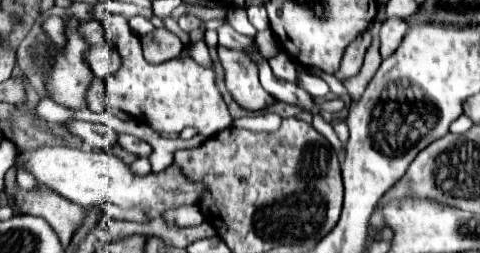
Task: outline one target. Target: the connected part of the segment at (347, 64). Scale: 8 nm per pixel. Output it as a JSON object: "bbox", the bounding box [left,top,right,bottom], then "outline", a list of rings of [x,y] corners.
{"bbox":[333,32,373,82],"outline":[[[363,32],[353,44],[349,44],[349,48],[345,48],[345,56],[341,60],[341,68],[333,74],[339,82],[359,74],[361,64],[363,64],[363,56],[365,56],[367,48],[371,46],[371,42],[373,42],[371,32]]]}

